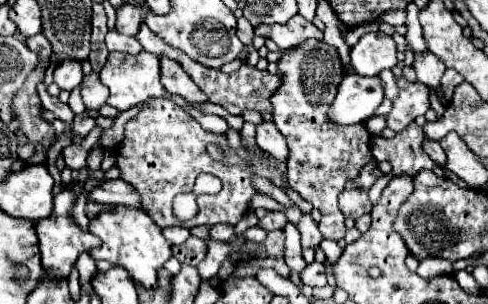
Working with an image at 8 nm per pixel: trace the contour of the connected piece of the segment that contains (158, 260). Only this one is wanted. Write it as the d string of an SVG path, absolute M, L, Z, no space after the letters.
M115 206L113 210L99 212L89 222L89 230L101 238L101 246L89 250L93 260L107 260L123 266L131 278L143 286L151 288L157 284L157 268L161 268L171 258L171 242L163 236L163 230L153 224L147 212L131 206Z

